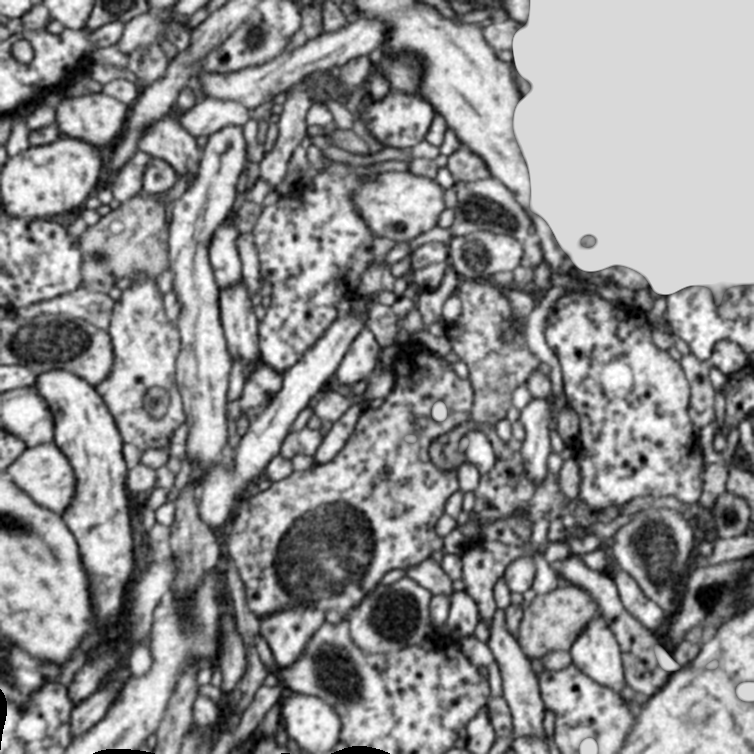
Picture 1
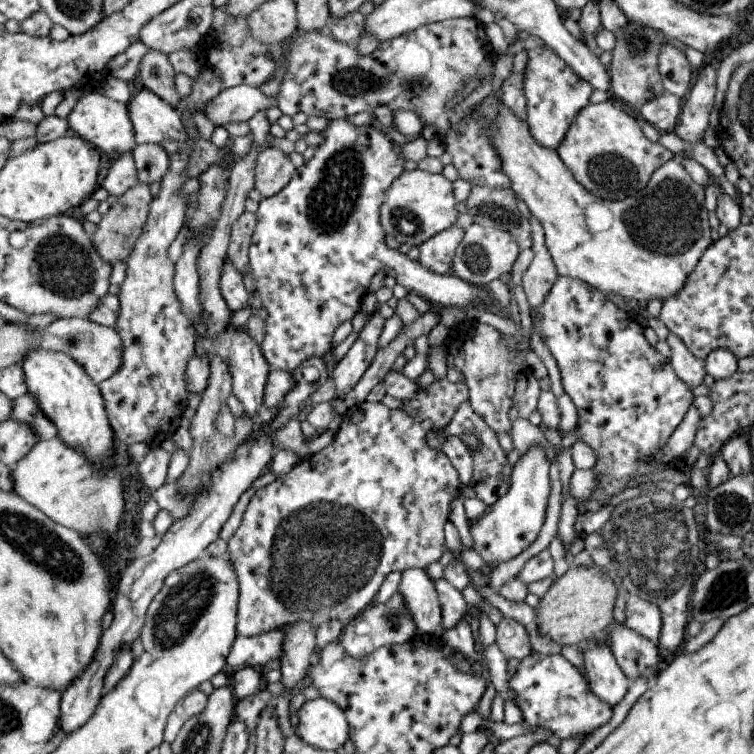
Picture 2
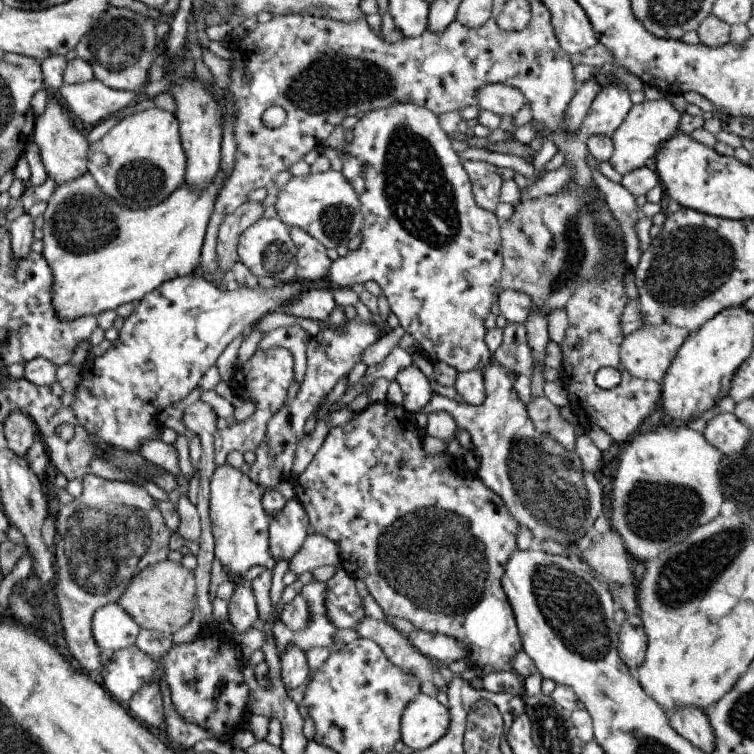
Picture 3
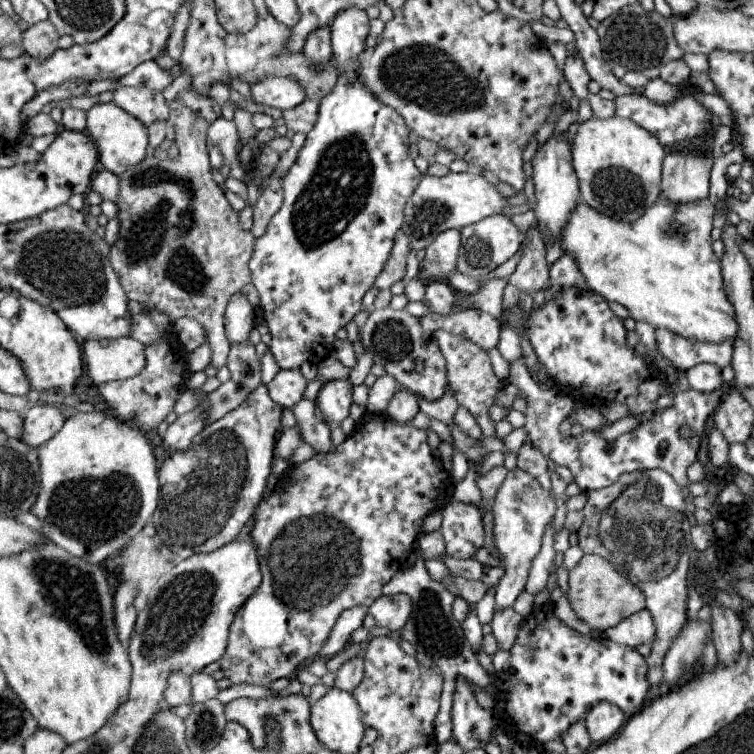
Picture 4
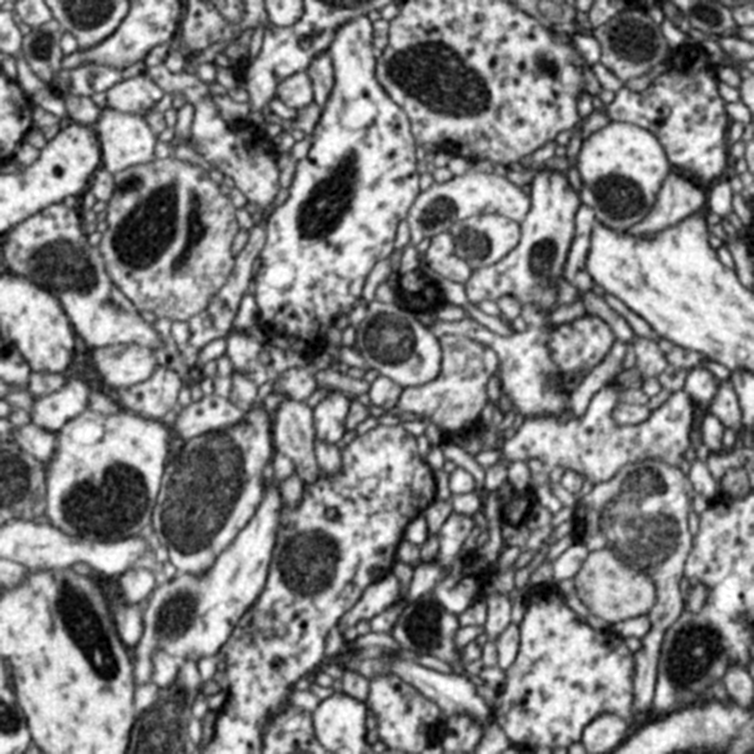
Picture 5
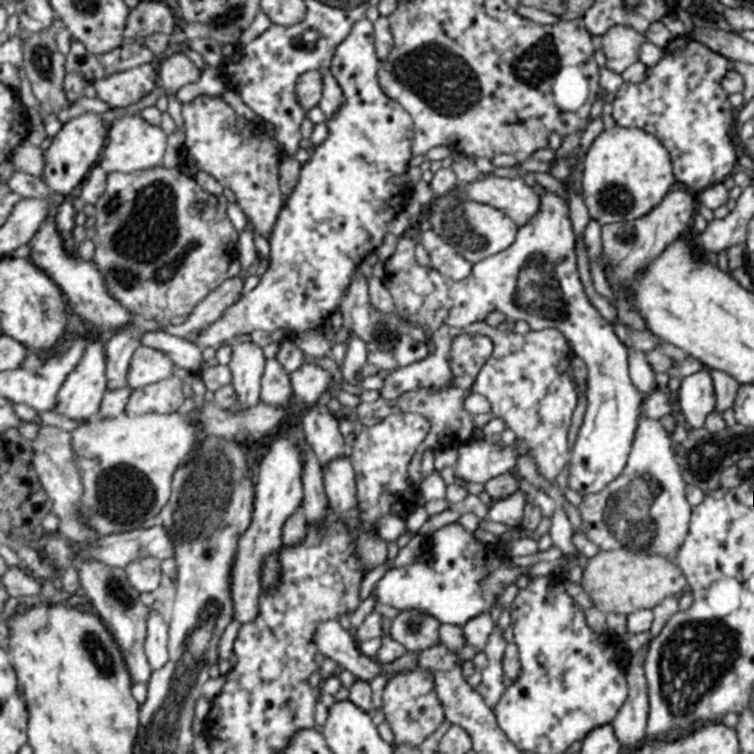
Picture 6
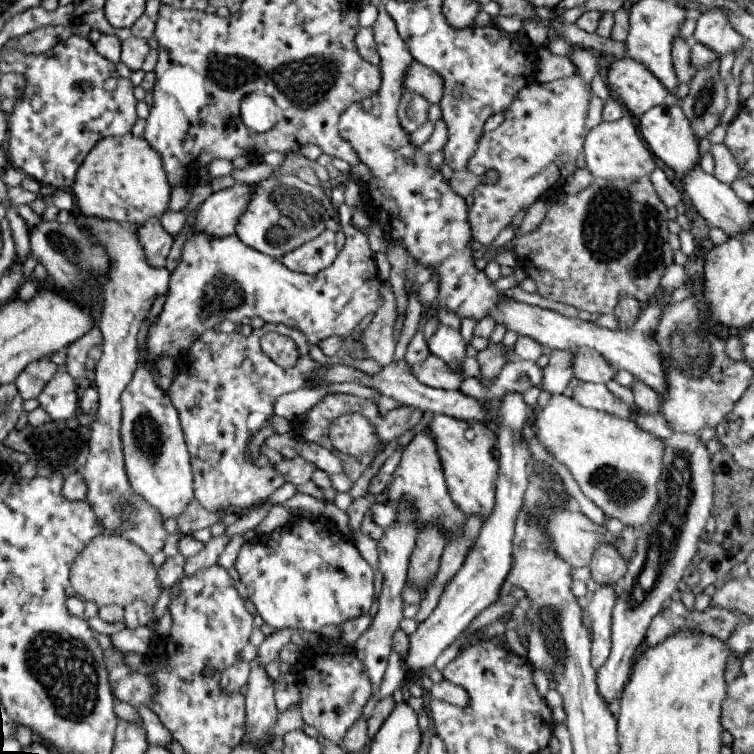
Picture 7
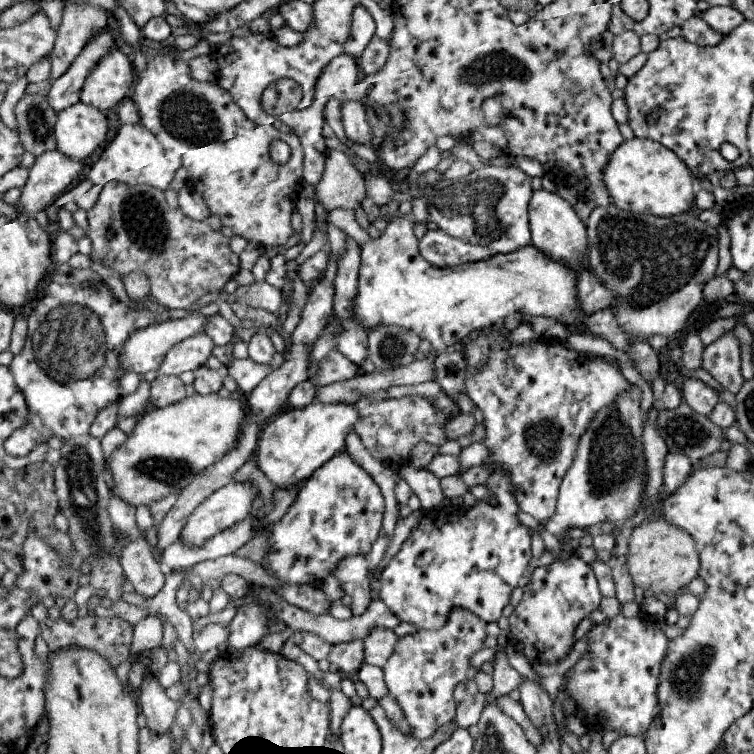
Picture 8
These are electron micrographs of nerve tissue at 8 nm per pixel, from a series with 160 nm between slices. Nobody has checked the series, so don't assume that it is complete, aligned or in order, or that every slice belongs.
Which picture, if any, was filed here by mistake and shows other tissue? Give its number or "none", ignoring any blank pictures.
none

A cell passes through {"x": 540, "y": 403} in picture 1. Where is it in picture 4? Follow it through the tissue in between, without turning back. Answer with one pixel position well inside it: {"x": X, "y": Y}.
{"x": 524, "y": 508}

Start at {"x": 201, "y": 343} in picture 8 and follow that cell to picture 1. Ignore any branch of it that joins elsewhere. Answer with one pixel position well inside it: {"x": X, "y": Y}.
{"x": 45, "y": 343}

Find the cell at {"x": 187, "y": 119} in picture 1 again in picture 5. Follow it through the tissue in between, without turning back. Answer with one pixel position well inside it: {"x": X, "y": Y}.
{"x": 298, "y": 92}

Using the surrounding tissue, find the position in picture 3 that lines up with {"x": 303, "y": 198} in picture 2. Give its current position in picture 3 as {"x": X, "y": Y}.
{"x": 450, "y": 198}

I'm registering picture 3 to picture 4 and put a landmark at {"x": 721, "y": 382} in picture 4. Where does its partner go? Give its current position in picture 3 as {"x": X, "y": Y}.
{"x": 32, "y": 382}

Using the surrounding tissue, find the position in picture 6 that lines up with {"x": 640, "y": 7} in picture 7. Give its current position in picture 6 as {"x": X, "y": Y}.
{"x": 113, "y": 7}

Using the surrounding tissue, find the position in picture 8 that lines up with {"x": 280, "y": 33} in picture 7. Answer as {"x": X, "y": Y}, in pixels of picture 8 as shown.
{"x": 465, "y": 36}

